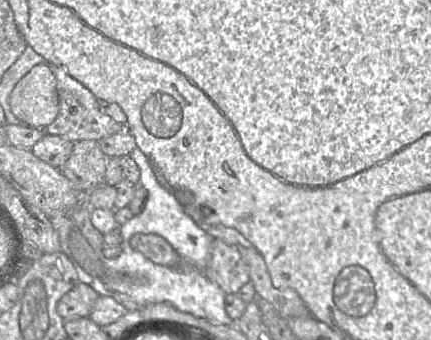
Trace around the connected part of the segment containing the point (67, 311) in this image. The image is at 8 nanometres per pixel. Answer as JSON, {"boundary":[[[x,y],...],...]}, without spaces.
{"boundary":[[[79,282],[57,302],[56,311],[63,319],[89,317],[98,297],[91,286]]]}

